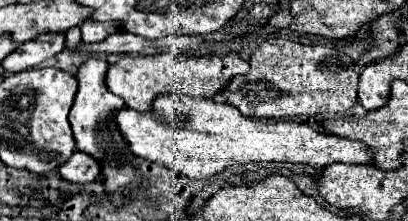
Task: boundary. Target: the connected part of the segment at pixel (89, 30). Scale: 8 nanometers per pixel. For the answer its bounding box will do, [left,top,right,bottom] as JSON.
[83,22,119,42]

